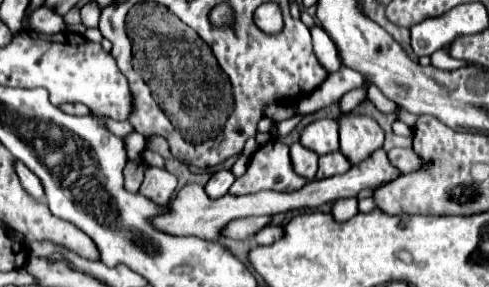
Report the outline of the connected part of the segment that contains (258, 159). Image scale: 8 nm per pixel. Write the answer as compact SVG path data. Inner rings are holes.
M269 140L259 148L247 166L247 172L233 182L229 194L255 194L259 190L295 192L305 186L305 178L293 172L289 160L289 146L281 140Z

